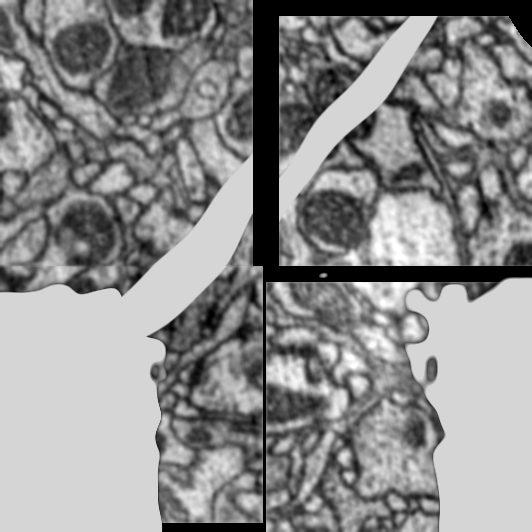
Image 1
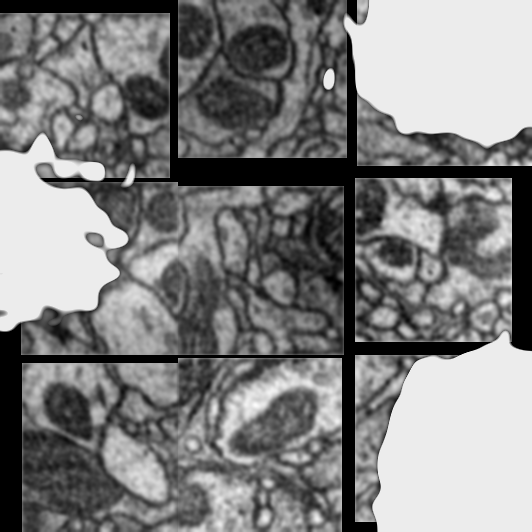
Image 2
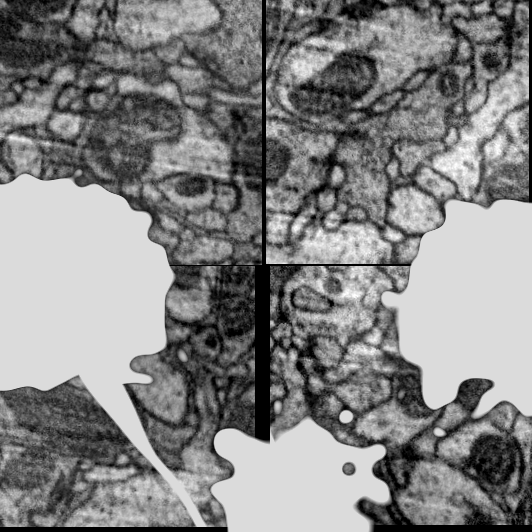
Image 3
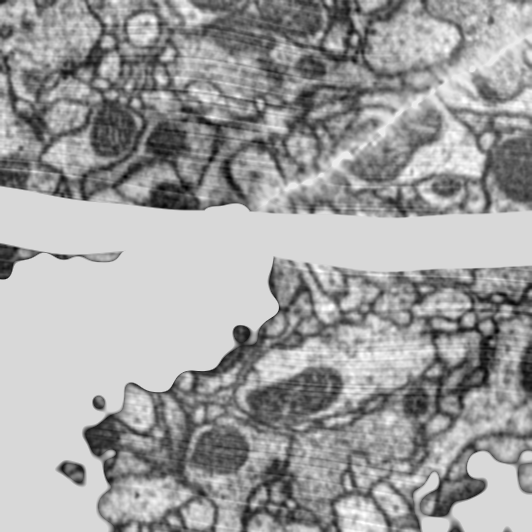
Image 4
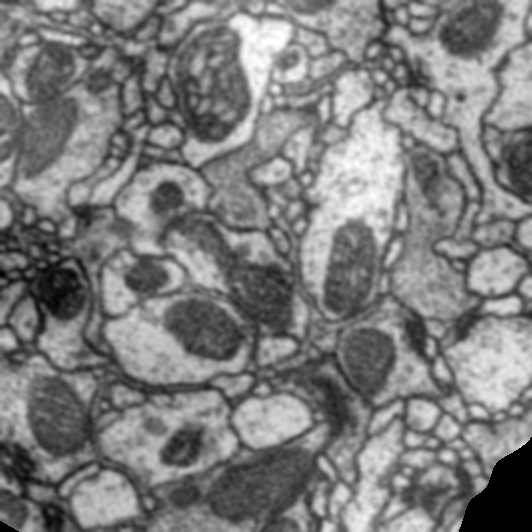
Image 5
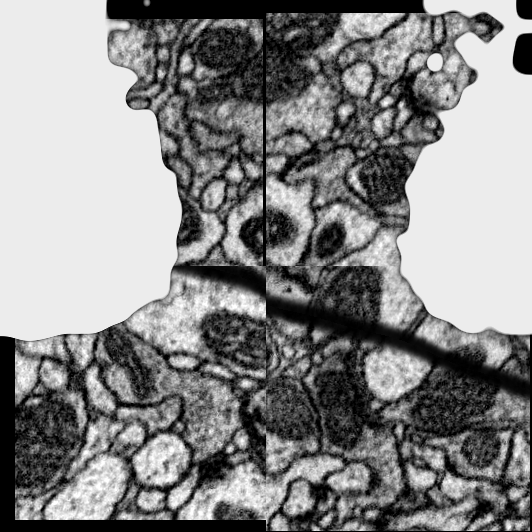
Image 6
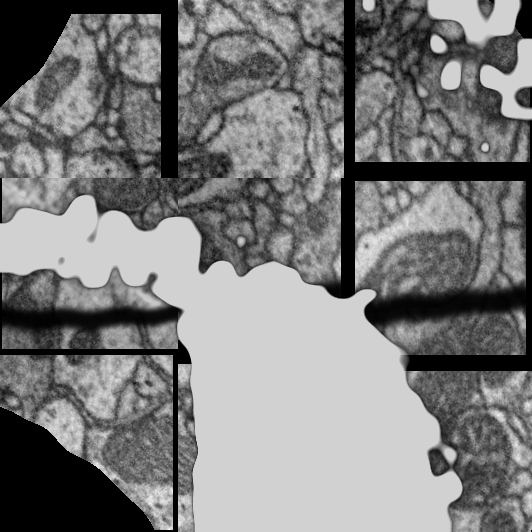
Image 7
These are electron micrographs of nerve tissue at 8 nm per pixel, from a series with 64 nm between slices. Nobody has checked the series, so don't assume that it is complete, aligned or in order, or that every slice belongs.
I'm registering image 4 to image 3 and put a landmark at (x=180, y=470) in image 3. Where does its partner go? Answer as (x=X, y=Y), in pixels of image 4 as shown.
(x=153, y=476)

